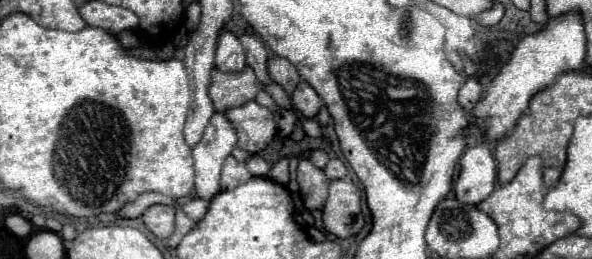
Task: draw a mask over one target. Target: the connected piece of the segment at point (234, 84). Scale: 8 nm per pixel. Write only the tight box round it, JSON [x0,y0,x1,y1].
[210,67,264,111]

